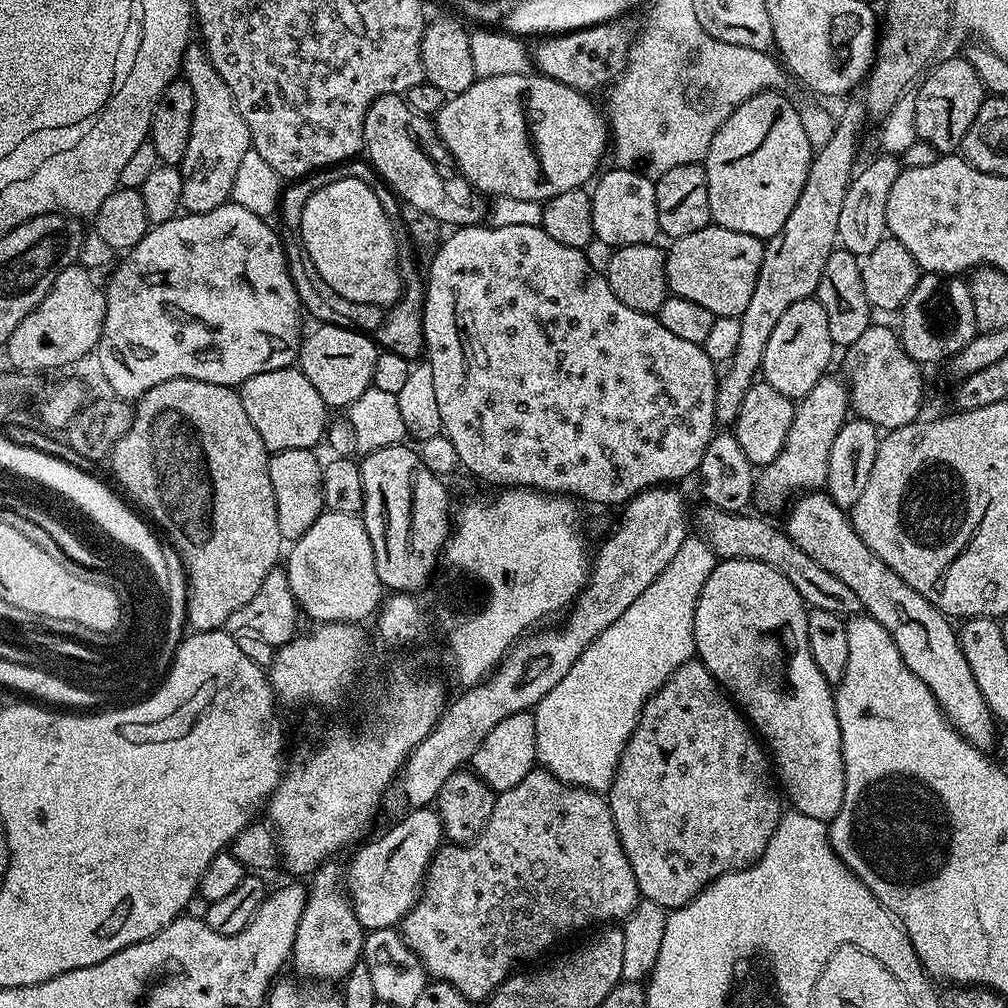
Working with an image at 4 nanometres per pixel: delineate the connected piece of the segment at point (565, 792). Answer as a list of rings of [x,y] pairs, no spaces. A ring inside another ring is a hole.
[[[537,766],[530,774],[526,774],[526,778],[522,778],[522,782],[518,782],[518,786],[510,786],[510,790],[497,795],[493,813],[490,814],[489,820],[476,839],[467,844],[448,842],[436,851],[432,865],[428,867],[428,875],[424,878],[420,897],[416,900],[416,905],[404,915],[402,935],[433,981],[444,980],[468,1000],[484,1002],[503,980],[508,979],[513,971],[512,964],[520,964],[523,960],[532,960],[535,956],[542,955],[547,948],[555,946],[559,936],[564,936],[567,932],[580,932],[591,924],[612,926],[627,920],[641,898],[638,882],[634,878],[634,870],[630,870],[630,862],[622,850],[622,842],[616,833],[607,799],[599,792],[591,792],[589,788],[575,788],[572,784],[564,784],[558,777],[551,776],[549,772]]]

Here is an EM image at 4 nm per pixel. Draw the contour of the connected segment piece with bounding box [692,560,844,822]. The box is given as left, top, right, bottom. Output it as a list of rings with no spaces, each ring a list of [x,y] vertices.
[[[720,560],[720,561],[719,561],[719,563],[717,563],[717,565],[716,565],[716,569],[715,569],[715,570],[714,570],[714,571],[713,571],[713,572],[712,572],[712,573],[711,573],[711,574],[710,574],[710,578],[706,578],[706,586],[702,586],[702,590],[701,590],[701,591],[700,591],[700,597],[699,597],[699,598],[698,598],[698,602],[697,602],[697,603],[696,603],[696,606],[695,606],[695,609],[694,609],[694,611],[693,611],[693,614],[692,614],[692,643],[693,643],[693,645],[694,645],[694,652],[695,652],[695,655],[696,655],[696,656],[697,656],[697,657],[698,657],[698,659],[699,659],[699,661],[700,661],[700,663],[702,663],[702,664],[704,664],[704,665],[705,665],[705,666],[706,666],[706,670],[710,670],[710,674],[711,674],[711,675],[712,675],[712,676],[713,676],[713,678],[715,678],[715,679],[716,679],[716,682],[717,682],[717,684],[719,684],[719,685],[720,685],[720,687],[721,687],[721,689],[723,689],[723,691],[724,691],[724,692],[725,692],[725,693],[727,693],[727,695],[728,695],[728,696],[729,696],[729,697],[731,697],[731,699],[732,699],[732,700],[733,700],[733,701],[734,701],[734,703],[735,703],[735,705],[736,705],[736,707],[737,707],[737,708],[739,708],[739,709],[740,709],[740,711],[741,711],[741,713],[743,713],[743,715],[744,715],[744,716],[745,716],[745,717],[746,717],[746,719],[747,719],[747,721],[748,721],[748,723],[749,723],[749,725],[751,725],[751,727],[752,727],[752,728],[753,728],[753,729],[754,729],[754,731],[755,731],[755,733],[756,733],[756,735],[757,735],[757,737],[759,737],[759,739],[760,739],[760,740],[761,740],[761,741],[763,741],[763,743],[764,743],[764,744],[765,744],[765,745],[766,745],[766,748],[767,748],[767,751],[768,751],[768,752],[769,752],[769,753],[770,753],[770,760],[771,760],[771,763],[772,763],[772,764],[773,764],[773,765],[774,765],[774,772],[775,772],[775,775],[776,775],[776,776],[777,776],[777,777],[778,777],[778,784],[779,784],[779,787],[780,787],[780,788],[781,788],[781,789],[782,789],[782,792],[783,792],[783,788],[782,788],[782,787],[784,787],[784,792],[785,792],[785,793],[784,793],[784,792],[783,792],[783,795],[784,795],[784,796],[785,796],[785,797],[786,797],[786,800],[787,800],[787,796],[786,796],[786,795],[788,795],[788,800],[789,800],[789,802],[790,802],[790,803],[792,803],[792,804],[789,804],[789,805],[791,805],[791,807],[792,807],[792,808],[793,808],[793,809],[795,809],[795,811],[797,811],[797,812],[801,812],[801,813],[802,813],[802,814],[806,814],[806,818],[818,818],[818,819],[819,819],[819,820],[822,820],[822,821],[825,821],[825,822],[831,822],[831,821],[832,821],[832,819],[834,819],[834,818],[835,818],[835,816],[836,816],[836,815],[837,815],[837,814],[838,814],[838,810],[842,810],[842,802],[843,802],[843,801],[844,801],[844,763],[843,763],[843,762],[842,762],[842,732],[841,732],[841,730],[840,730],[840,727],[839,727],[839,726],[838,726],[838,714],[837,714],[837,713],[836,713],[836,698],[835,698],[835,695],[834,695],[834,688],[833,688],[833,685],[830,685],[830,684],[828,684],[828,683],[827,683],[827,682],[826,682],[826,680],[825,680],[825,679],[824,679],[824,678],[822,678],[822,672],[821,672],[821,671],[820,671],[820,670],[818,670],[818,666],[814,666],[814,654],[810,654],[810,642],[809,642],[809,641],[808,641],[808,639],[807,639],[807,638],[806,638],[806,622],[807,622],[807,621],[808,621],[808,614],[809,614],[809,609],[808,609],[808,608],[807,608],[807,607],[806,607],[806,605],[805,605],[805,603],[804,603],[804,599],[802,599],[802,597],[801,597],[801,596],[800,596],[800,595],[799,595],[799,594],[798,594],[798,590],[794,590],[794,586],[790,586],[790,582],[789,582],[789,581],[788,581],[788,580],[787,580],[787,579],[786,579],[786,578],[782,578],[782,574],[778,574],[778,570],[774,570],[774,569],[773,569],[773,568],[771,568],[771,567],[770,567],[770,566],[766,566],[766,565],[765,565],[765,564],[763,564],[763,563],[762,563],[762,562],[754,562],[754,561],[753,561],[753,560]]]

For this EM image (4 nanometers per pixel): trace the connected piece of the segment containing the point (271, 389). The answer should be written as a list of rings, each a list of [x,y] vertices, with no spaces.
[[[299,367],[270,370],[266,376],[252,376],[242,386],[246,415],[254,422],[254,430],[260,432],[265,446],[270,450],[281,448],[317,447],[316,440],[323,441],[326,436],[326,406],[322,394],[308,384],[301,376]]]

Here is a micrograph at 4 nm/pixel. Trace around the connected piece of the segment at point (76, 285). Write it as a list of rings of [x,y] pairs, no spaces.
[[[79,263],[70,265],[54,278],[54,286],[50,286],[46,298],[18,322],[6,345],[8,360],[12,363],[9,365],[15,371],[21,374],[52,372],[55,368],[68,368],[83,356],[91,357],[95,353],[106,318],[106,298],[104,288],[96,285],[92,276],[95,275]]]

